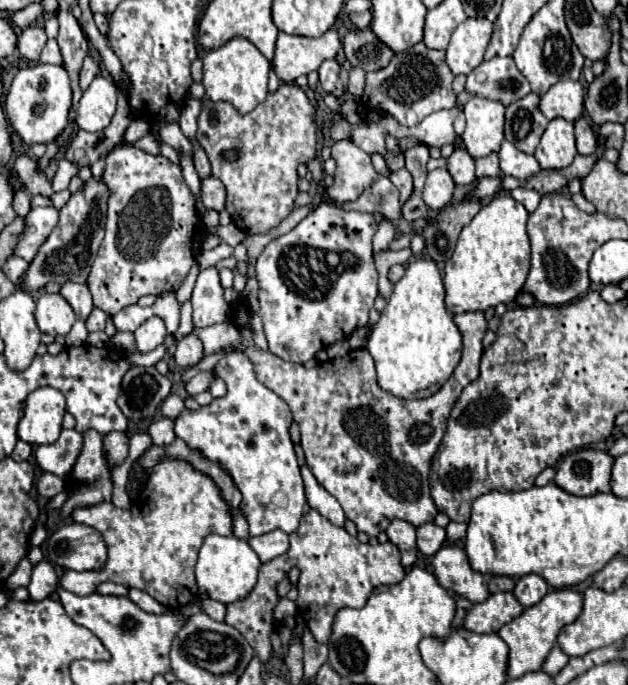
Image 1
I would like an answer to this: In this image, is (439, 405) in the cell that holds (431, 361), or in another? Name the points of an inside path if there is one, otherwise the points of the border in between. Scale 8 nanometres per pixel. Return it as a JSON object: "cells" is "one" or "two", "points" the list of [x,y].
{"cells":"two","points":[[411,400],[433,396],[453,375],[457,364],[460,362]]}

